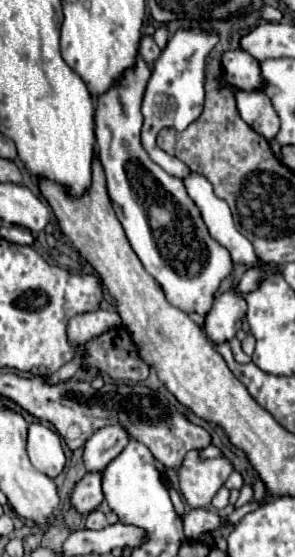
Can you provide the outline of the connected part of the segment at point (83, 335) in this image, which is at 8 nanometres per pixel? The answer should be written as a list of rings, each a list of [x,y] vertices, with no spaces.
[[[96,310],[96,312],[88,312],[88,314],[78,314],[68,322],[68,342],[72,346],[80,346],[86,344],[88,340],[108,332],[110,328],[118,328],[122,326],[120,316],[116,310]]]

